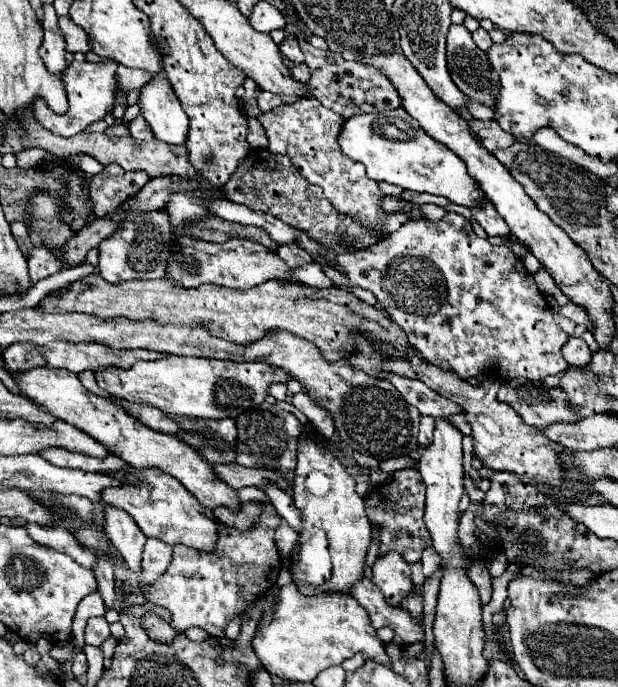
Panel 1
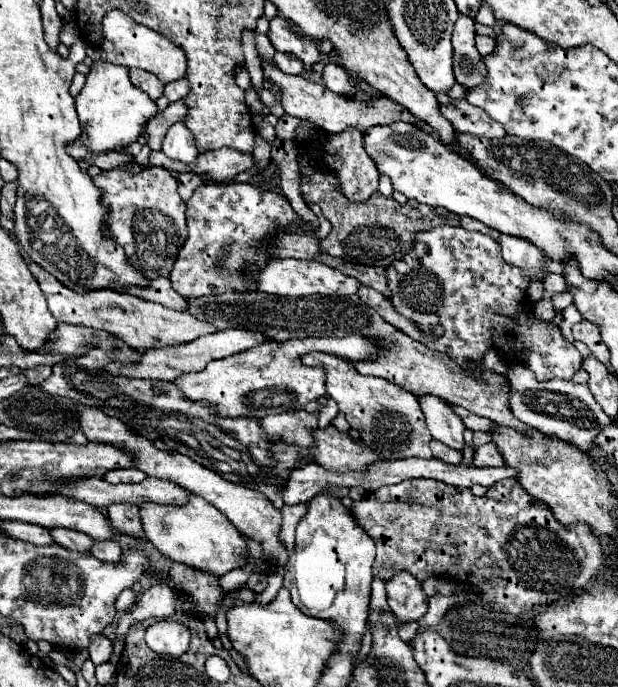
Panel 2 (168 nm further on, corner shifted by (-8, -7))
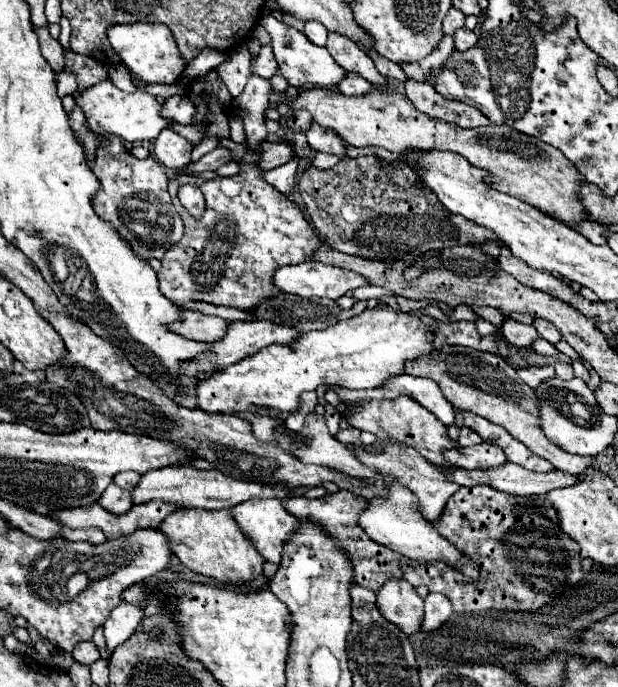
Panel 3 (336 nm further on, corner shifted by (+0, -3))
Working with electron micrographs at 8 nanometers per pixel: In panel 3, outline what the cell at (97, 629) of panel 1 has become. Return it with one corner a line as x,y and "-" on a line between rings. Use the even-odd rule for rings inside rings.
92,642
76,644
76,648
72,650
72,656
74,656
74,660
78,664
86,664
86,666
90,666
92,662
96,662
100,658
100,654
98,654
98,650
96,650
96,646

